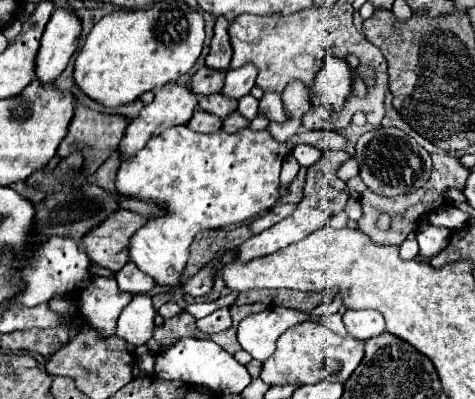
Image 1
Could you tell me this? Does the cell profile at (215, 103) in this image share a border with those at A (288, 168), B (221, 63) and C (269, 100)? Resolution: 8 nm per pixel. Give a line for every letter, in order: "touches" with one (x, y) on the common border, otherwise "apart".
A: apart
B: apart
C: apart

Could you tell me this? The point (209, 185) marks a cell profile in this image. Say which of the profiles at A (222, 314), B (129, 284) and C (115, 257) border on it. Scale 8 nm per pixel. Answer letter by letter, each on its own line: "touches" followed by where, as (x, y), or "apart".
A: apart
B: touches (143, 271)
C: touches (132, 236)

